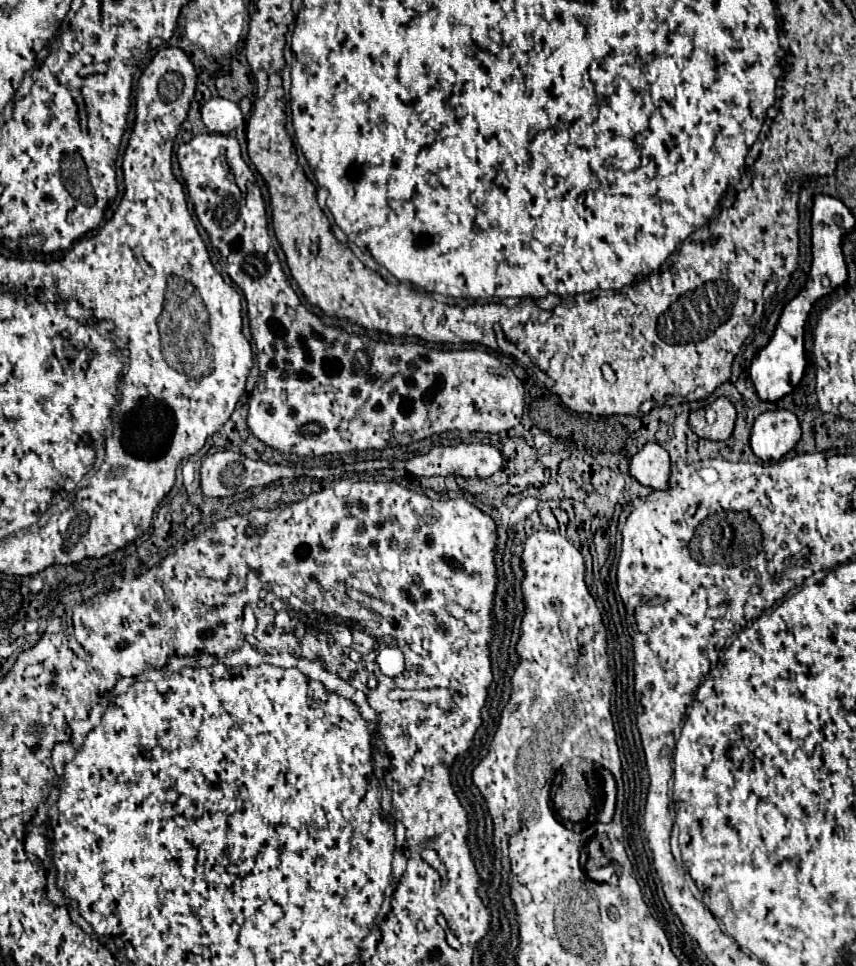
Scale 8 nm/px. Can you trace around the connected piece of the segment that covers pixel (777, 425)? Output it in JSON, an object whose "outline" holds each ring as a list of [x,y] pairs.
{"outline":[[[773,410],[755,418],[749,446],[761,460],[781,460],[801,438],[801,426],[793,412]]]}

